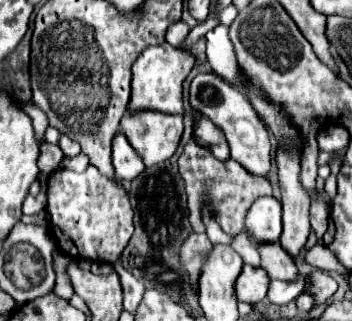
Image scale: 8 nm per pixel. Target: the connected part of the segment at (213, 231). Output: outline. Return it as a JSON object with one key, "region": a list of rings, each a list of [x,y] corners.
{"region":[[[204,207],[204,211],[202,211],[202,221],[204,226],[206,227],[206,234],[212,243],[232,243],[234,237],[230,236],[222,231],[218,223],[208,215],[208,211],[206,211],[206,207]]]}

